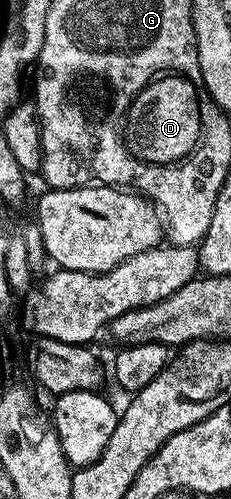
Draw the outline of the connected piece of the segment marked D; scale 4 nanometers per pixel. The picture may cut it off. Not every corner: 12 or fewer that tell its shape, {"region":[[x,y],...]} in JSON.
{"region":[[165,73],[127,112],[129,154],[173,165],[201,142],[198,84]]}

